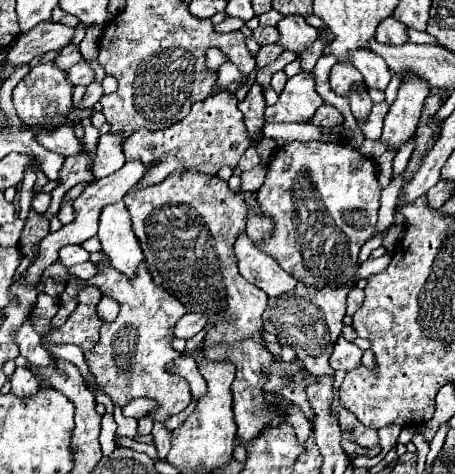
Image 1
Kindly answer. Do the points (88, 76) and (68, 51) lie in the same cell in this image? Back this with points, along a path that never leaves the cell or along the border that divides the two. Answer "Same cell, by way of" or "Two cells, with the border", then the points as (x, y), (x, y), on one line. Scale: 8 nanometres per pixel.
Two cells, with the border (66, 73), (67, 70), (69, 70), (69, 68), (72, 68), (75, 64), (78, 64), (79, 62), (81, 62), (81, 60), (84, 60)

